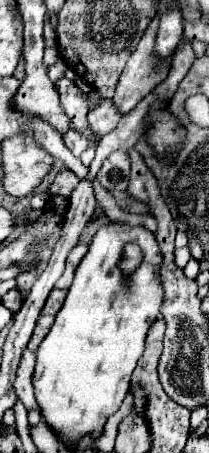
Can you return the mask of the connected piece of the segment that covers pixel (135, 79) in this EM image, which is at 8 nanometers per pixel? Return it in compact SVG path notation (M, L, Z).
M153 18L153 22L149 24L137 50L131 54L129 62L125 64L125 70L119 76L115 94L111 98L119 114L129 114L139 100L143 100L157 84L161 84L167 78L171 58L157 60L153 56L155 30L157 30L157 18Z

